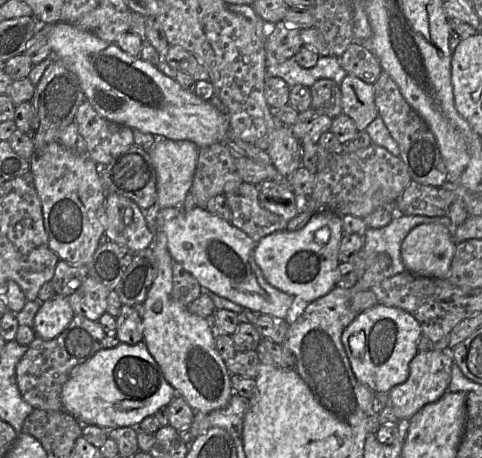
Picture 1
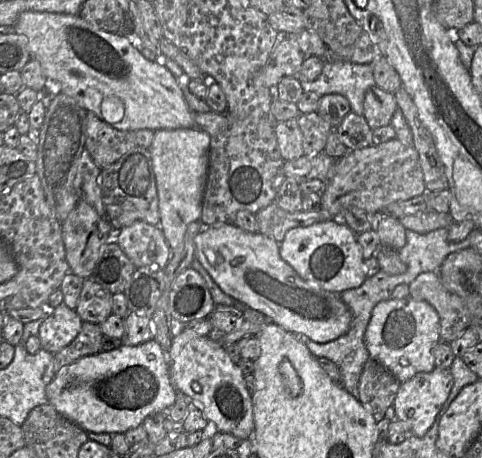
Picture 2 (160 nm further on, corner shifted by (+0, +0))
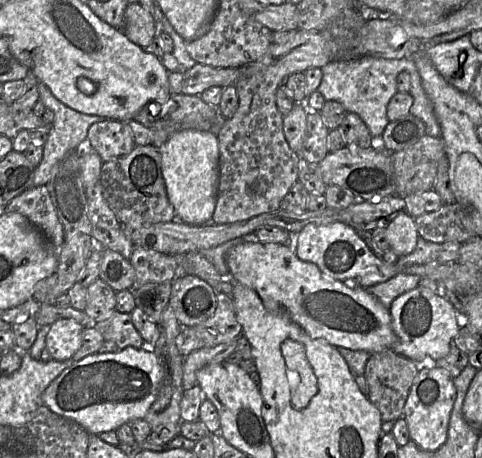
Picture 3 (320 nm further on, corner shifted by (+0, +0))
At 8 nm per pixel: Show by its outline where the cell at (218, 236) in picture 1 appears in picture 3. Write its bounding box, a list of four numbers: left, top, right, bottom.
[226,241,397,354]

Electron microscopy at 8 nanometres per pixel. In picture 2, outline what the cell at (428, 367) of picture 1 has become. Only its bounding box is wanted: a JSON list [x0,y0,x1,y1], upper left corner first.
[393,368,453,437]

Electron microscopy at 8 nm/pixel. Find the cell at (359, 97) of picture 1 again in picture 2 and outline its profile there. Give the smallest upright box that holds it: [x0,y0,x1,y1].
[363,85,398,129]

